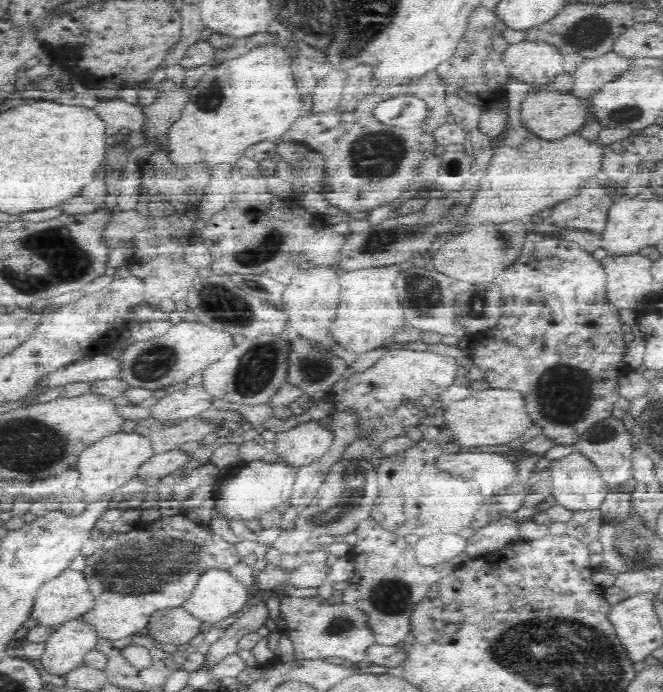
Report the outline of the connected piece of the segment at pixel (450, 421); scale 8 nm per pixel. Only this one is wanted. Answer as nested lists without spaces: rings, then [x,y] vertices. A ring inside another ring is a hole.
[[[490,386],[482,391],[473,391],[468,398],[450,402],[442,419],[445,428],[450,430],[456,443],[462,447],[515,444],[519,436],[531,426],[524,399],[518,391]]]

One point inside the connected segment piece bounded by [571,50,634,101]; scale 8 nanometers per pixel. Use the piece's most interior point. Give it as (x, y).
(595, 72)

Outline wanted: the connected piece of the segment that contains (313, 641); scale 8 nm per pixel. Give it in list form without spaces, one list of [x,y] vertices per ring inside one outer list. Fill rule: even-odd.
[[[318,596],[303,598],[280,597],[279,610],[287,622],[283,631],[292,641],[298,659],[327,659],[341,663],[361,664],[365,661],[366,648],[374,644],[374,635],[368,629],[366,616],[361,610],[342,603],[329,605]]]

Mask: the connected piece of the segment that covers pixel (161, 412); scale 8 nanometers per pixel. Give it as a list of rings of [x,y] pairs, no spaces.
[[[202,386],[186,387],[180,391],[168,393],[158,399],[148,409],[150,419],[172,426],[182,421],[198,417],[201,412],[210,409],[213,398]]]

